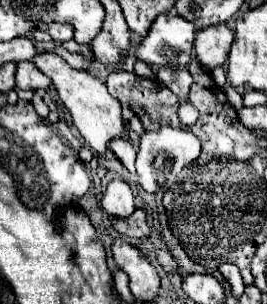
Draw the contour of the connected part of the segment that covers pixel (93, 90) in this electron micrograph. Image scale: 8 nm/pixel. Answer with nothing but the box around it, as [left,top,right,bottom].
[34,51,128,153]

